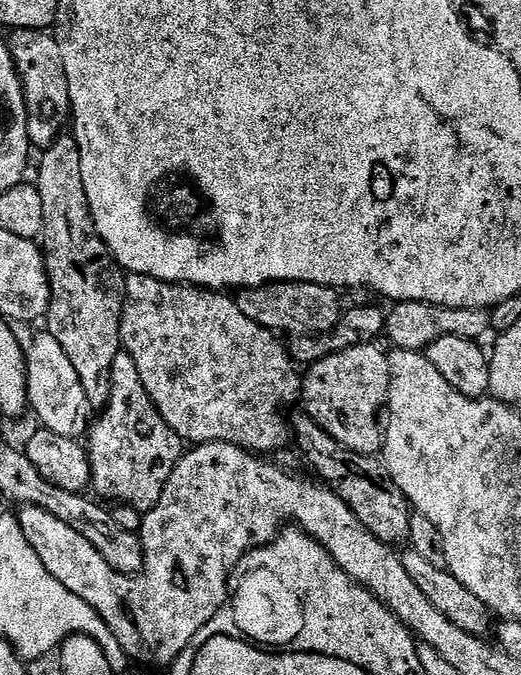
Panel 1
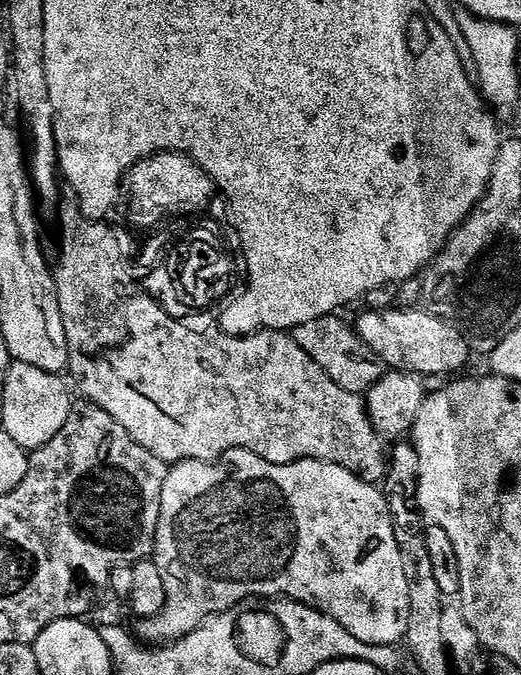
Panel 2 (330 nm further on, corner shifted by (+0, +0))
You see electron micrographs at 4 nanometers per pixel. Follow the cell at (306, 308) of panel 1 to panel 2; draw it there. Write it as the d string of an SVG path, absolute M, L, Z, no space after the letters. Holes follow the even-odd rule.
M336 314L314 318L314 322L302 322L302 326L291 329L290 334L298 346L302 346L302 350L306 350L306 354L310 354L310 358L314 358L314 362L318 362L318 366L322 366L322 370L326 370L338 386L342 386L342 390L364 396L384 377L386 365L378 354L374 354L374 350L370 350L370 346L366 346L366 342L362 342L355 327L340 318Z

